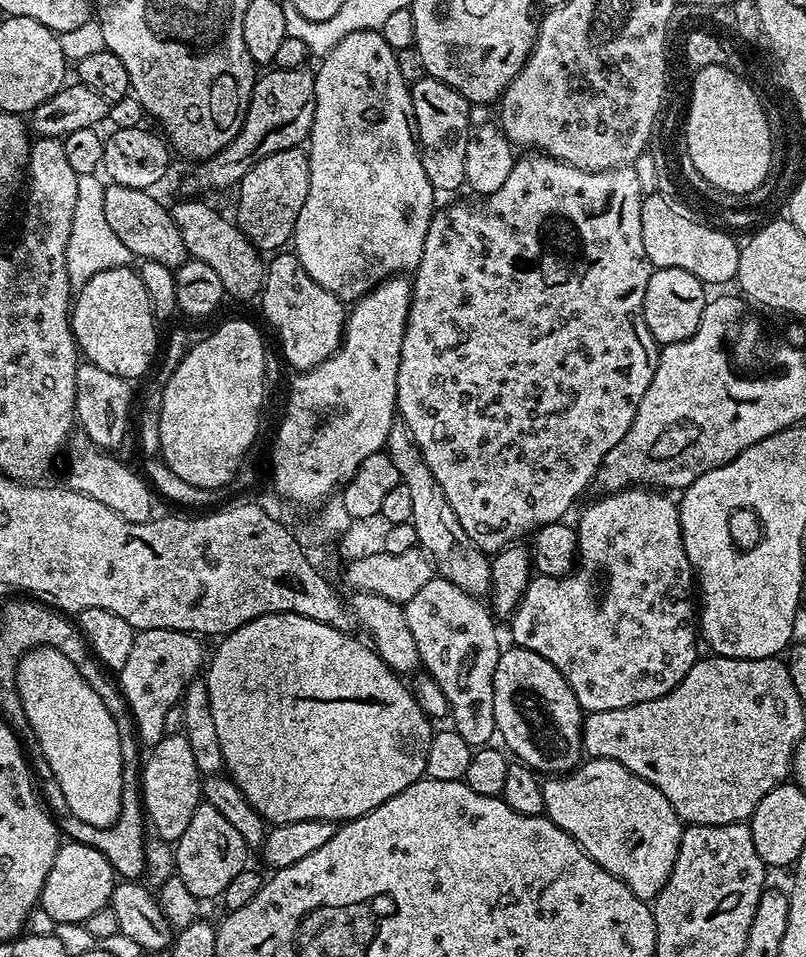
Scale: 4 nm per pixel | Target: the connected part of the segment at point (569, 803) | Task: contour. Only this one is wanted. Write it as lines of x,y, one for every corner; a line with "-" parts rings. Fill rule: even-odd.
588,758
575,772
543,781
548,819
566,830
598,866
617,876
639,900
651,902
666,886
678,858
682,821
662,790
613,760

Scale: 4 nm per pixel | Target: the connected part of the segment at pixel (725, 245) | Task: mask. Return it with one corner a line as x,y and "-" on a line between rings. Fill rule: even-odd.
659,194
645,195
642,202
642,246
646,246
646,258
653,269
673,268
686,270
686,274
694,274
705,286
712,284
732,284
736,279
740,244
728,232
719,232
716,228
707,228
695,220
695,215
683,212
679,203
668,200

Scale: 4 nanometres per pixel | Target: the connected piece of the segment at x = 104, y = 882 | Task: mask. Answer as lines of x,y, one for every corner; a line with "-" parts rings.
64,842
54,858
54,866
50,866
50,874
46,874
39,907
44,908
45,914
56,924
83,925
90,914
109,907
117,883
111,862
101,852
85,844

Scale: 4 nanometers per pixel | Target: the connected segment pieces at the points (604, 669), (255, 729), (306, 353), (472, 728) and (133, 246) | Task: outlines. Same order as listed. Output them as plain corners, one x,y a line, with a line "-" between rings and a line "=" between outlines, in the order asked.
648,486
623,488
621,492
610,492
601,495
600,500
588,504
580,512
578,523
578,567
567,576
533,575
528,581
524,597
510,617
512,623
511,643
517,648
534,650
534,654
542,654
546,662
553,664
570,682
570,690
574,690
574,698
578,698
585,713
598,710
622,710
622,706
634,706
638,702
650,702
654,698
662,698
696,665
696,640
698,644
698,604
694,599
694,573
692,563
686,558
686,550
682,542
680,529
680,506
675,499
671,500
664,490
653,490
=
279,612
266,614
262,618
254,618
254,622
246,622
238,630
229,632
219,641
216,653
211,653
206,664
206,683
210,694
210,710
214,714
214,730
218,730
218,746
222,746
222,758
227,775
240,787
242,794
264,816
269,825
289,824
303,820
330,820
347,822
365,816
370,810
382,806
386,798
394,798
394,794
402,794
406,786
421,779
426,773
426,754
430,750
430,742
434,724
415,701
411,687
404,684
399,675
380,657
375,647
355,640
355,635
338,630
329,624
314,622
314,618
302,618
297,612
=
280,250
267,261
263,288
258,295
260,308
280,339
280,348
288,364
297,373
309,372
326,362
340,348
344,338
346,304
330,290
318,286
310,274
288,250
=
433,578
404,604
406,623
418,642
423,671
432,676
448,699
450,720
454,731
462,734
473,748
485,747
497,735
494,722
494,670
502,651
496,637
496,624
489,605
471,596
454,582
=
109,183
102,198
106,222
110,222
110,230
118,234
118,242
122,242
122,246
126,246
133,257
162,262
162,266
175,270
189,259
189,254
169,209
160,205
152,195
151,191
142,188
127,188
121,184

